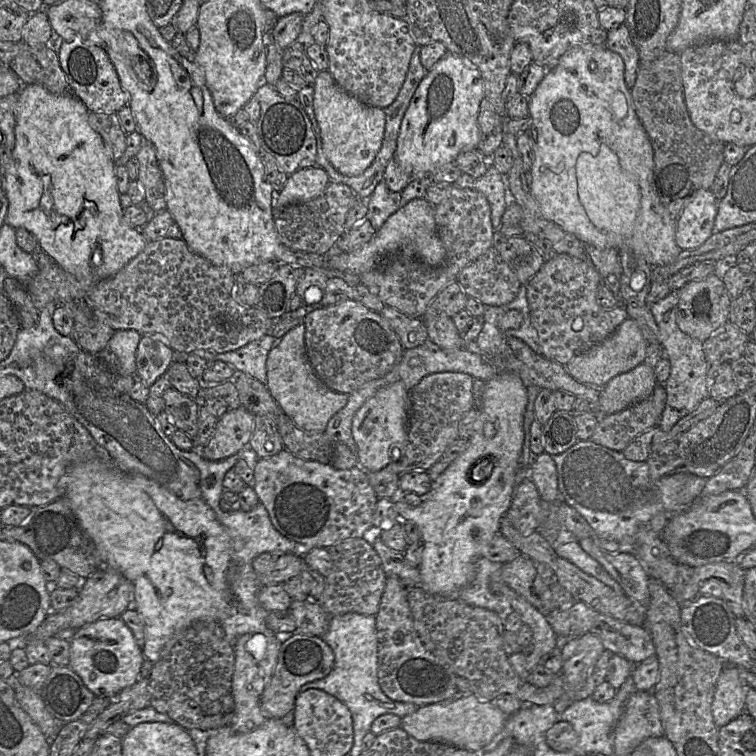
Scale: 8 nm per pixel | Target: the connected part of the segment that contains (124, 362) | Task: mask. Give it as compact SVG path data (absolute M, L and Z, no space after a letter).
M136 330L115 331L107 343L107 350L113 353L118 361L118 376L136 373L136 350L142 335Z

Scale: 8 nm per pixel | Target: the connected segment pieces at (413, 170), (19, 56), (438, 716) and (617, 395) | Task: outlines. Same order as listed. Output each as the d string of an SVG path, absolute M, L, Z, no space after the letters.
M448 52L427 71L416 89L404 115L393 158L397 158L402 168L415 178L430 176L437 167L454 162L461 152L478 148L478 115L484 97L478 68Z
M22 40L16 42L14 58L8 66L24 85L40 84L54 94L72 94L57 52L46 44L32 47Z
M474 694L419 707L412 714L401 718L401 725L418 741L443 742L452 746L481 753L493 737L504 727L509 715L492 702Z
M643 362L613 377L600 389L600 411L612 414L626 409L650 396L657 384L654 369Z

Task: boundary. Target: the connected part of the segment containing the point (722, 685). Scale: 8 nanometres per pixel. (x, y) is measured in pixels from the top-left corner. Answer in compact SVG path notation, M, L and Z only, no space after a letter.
M726 664L717 681L712 715L718 728L730 723L746 710L746 693L739 673L737 666Z

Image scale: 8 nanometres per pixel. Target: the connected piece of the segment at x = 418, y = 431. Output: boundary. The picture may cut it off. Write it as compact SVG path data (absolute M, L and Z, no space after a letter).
M437 372L423 377L409 392L407 439L400 448L392 451L392 461L387 465L399 476L408 472L427 471L443 455L447 447L459 437L459 422L473 407L474 378L461 372Z

